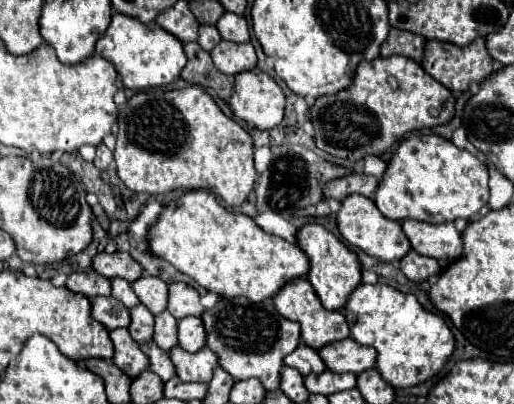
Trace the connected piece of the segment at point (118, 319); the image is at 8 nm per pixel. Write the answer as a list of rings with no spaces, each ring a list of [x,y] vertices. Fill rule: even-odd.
[[[96,296],[96,298],[90,298],[90,302],[92,302],[92,318],[104,324],[108,330],[128,328],[130,310],[124,308],[124,304],[120,304],[116,298]]]

